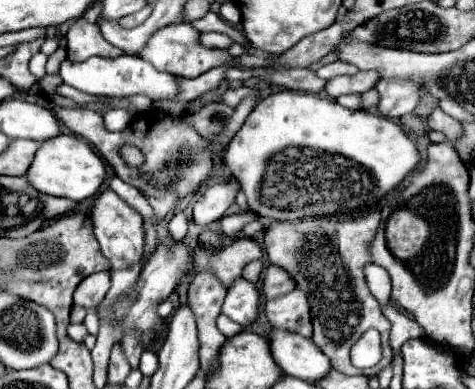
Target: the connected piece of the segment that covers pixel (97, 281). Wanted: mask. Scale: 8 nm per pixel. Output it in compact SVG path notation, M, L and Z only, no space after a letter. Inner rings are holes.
M102 271L102 273L94 273L90 277L86 277L74 291L74 303L82 305L86 309L94 309L100 305L100 301L104 299L104 295L110 289L110 273Z

